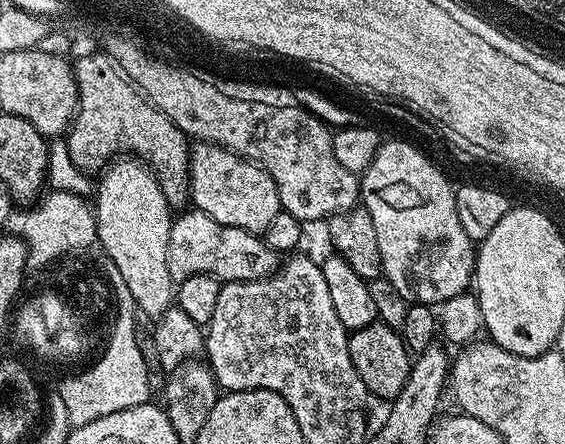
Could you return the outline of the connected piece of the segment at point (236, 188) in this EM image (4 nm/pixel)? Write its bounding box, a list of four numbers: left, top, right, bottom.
[188,141,282,235]

